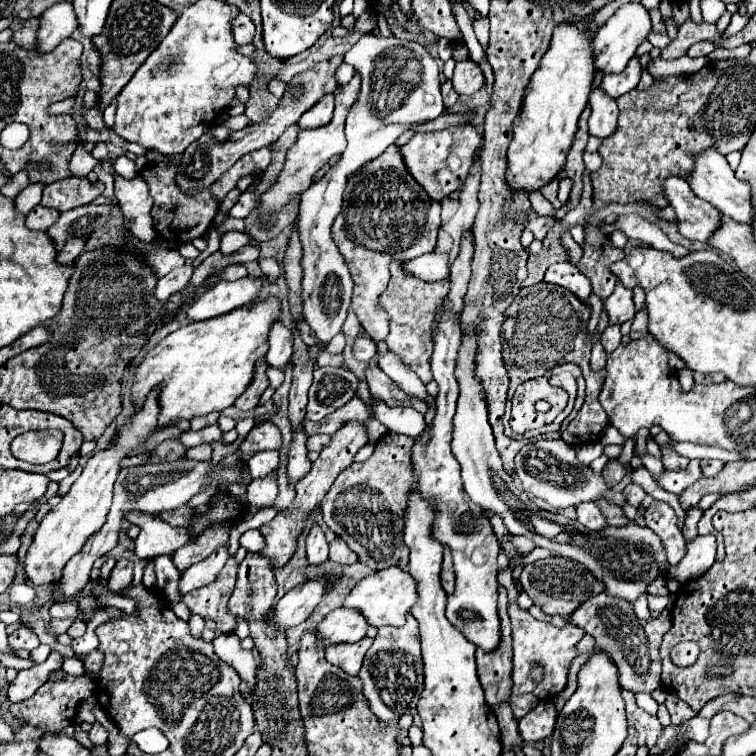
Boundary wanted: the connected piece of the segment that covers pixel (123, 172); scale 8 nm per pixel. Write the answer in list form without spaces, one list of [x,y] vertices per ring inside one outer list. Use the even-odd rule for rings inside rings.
[[[119,157],[113,164],[114,170],[124,178],[133,179],[139,174],[135,163],[127,157]]]

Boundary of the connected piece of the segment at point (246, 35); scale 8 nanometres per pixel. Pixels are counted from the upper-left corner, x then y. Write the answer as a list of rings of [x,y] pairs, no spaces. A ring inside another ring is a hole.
[[[239,14],[235,18],[233,32],[235,32],[237,44],[249,44],[249,42],[253,42],[253,36],[255,36],[255,22],[247,14]]]

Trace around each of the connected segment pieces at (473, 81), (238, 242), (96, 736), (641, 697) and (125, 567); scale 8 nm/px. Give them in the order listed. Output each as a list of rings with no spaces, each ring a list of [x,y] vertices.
[[[461,60],[455,66],[455,74],[453,74],[453,88],[457,94],[475,94],[481,86],[485,84],[483,72],[479,68],[479,64],[475,64],[473,60]]]
[[[227,232],[221,236],[220,252],[225,255],[236,252],[241,247],[249,244],[250,238],[240,232]]]
[[[95,722],[95,724],[91,726],[89,738],[91,738],[93,744],[105,744],[105,742],[107,742],[107,730],[105,730],[99,722]]]
[[[639,693],[635,695],[637,705],[643,710],[647,711],[652,715],[656,715],[658,711],[658,704],[651,697],[650,694],[647,693]]]
[[[119,560],[113,568],[107,584],[109,584],[111,592],[121,592],[131,584],[131,578],[133,578],[133,562],[131,560]]]

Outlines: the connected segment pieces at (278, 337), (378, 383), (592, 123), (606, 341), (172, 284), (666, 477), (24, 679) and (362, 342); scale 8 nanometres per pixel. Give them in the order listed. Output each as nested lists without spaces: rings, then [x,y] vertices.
[[[275,322],[269,332],[269,344],[271,348],[267,352],[267,364],[283,370],[293,356],[293,332],[281,322]]]
[[[379,368],[367,370],[365,374],[367,374],[367,383],[371,395],[380,398],[389,407],[413,406],[413,408],[421,414],[427,412],[425,402],[407,396],[407,394],[398,388],[397,384],[395,384],[382,370],[379,370]]]
[[[597,86],[589,96],[591,116],[589,116],[589,134],[597,138],[607,138],[617,126],[617,102],[607,96],[601,86]]]
[[[609,324],[601,334],[601,344],[605,346],[607,354],[611,354],[621,344],[621,326],[619,324]]]
[[[185,264],[181,268],[175,268],[167,276],[159,278],[157,286],[155,286],[155,298],[167,300],[171,296],[171,292],[177,292],[177,288],[183,288],[183,284],[187,284],[191,274],[193,274],[193,264]]]
[[[691,460],[687,470],[681,470],[681,472],[669,472],[669,470],[667,470],[657,484],[659,484],[661,488],[669,490],[669,492],[681,494],[687,486],[691,486],[691,484],[693,484],[695,480],[699,480],[701,476],[703,476],[703,472],[701,472],[701,460]]]
[[[51,652],[49,658],[41,664],[37,664],[35,668],[29,668],[29,670],[21,670],[17,674],[17,678],[9,684],[9,700],[11,702],[19,702],[19,700],[25,700],[29,698],[39,686],[43,686],[47,682],[47,676],[51,670],[59,668],[59,654]]]
[[[357,338],[353,344],[353,354],[355,354],[355,358],[361,358],[367,362],[377,354],[377,346],[371,338]]]

